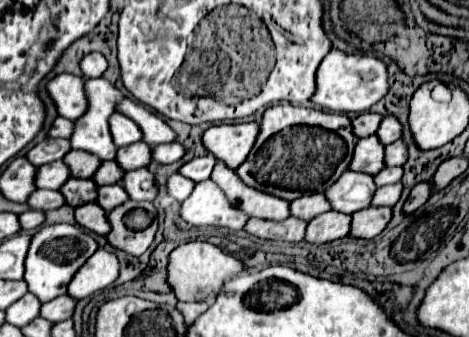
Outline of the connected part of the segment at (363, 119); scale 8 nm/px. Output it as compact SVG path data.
M360 114L358 118L352 120L352 126L354 126L354 134L358 138L366 138L366 136L372 136L376 134L376 128L380 128L380 120L382 116L380 114Z

